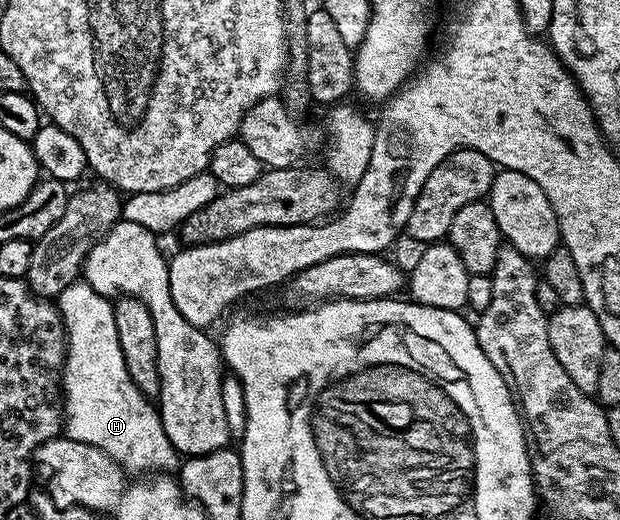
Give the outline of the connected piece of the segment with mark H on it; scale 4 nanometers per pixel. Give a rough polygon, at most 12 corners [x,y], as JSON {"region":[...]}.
{"region":[[58,297],[62,428],[128,474],[172,474],[176,447],[126,372],[113,301]]}

